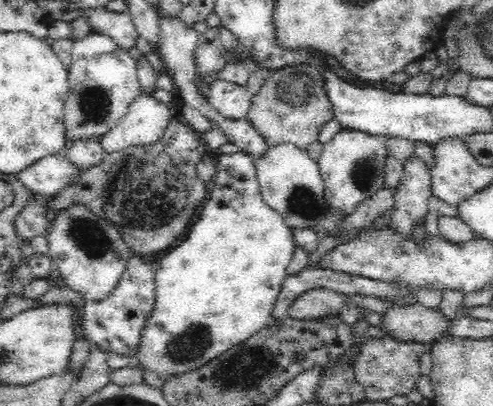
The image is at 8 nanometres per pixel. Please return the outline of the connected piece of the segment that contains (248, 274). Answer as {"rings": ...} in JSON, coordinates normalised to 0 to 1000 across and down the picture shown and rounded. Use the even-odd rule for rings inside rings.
{"rings":[[[477,374],[477,379],[436,377],[438,389],[438,424],[432,438],[436,463],[428,475],[428,488],[416,495],[408,507],[412,527],[400,527],[400,542],[383,554],[369,586],[371,596],[363,606],[351,606],[333,631],[323,635],[325,655],[314,672],[316,729],[318,746],[306,783],[298,788],[298,813],[290,823],[286,862],[272,887],[294,894],[298,904],[306,904],[318,921],[327,919],[337,931],[341,921],[375,916],[400,906],[416,889],[430,884],[434,877],[456,867],[462,857],[501,837],[513,828],[527,808],[548,796],[548,773],[560,754],[566,724],[570,722],[574,692],[582,685],[582,655],[594,631],[598,631],[598,613],[604,611],[600,601],[596,567],[590,557],[580,552],[580,544],[570,534],[570,525],[554,515],[531,483],[531,466],[525,451],[525,429],[515,392],[493,374]]]}

